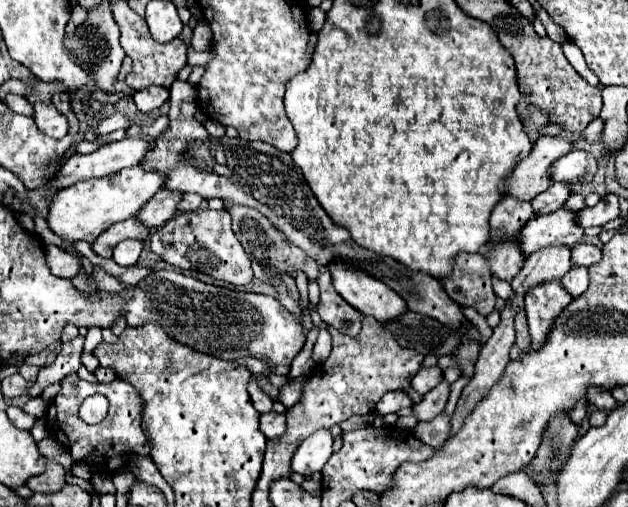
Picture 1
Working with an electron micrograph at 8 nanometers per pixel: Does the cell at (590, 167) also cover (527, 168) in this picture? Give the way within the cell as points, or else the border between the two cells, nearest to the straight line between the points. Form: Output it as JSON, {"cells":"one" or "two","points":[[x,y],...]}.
{"cells":"two","points":[[551,182],[548,169],[552,166],[552,163],[555,163],[556,159],[563,157],[566,153],[573,150]]}

